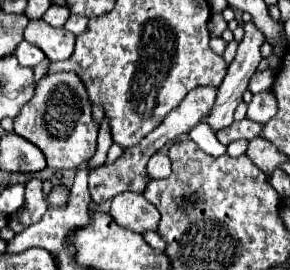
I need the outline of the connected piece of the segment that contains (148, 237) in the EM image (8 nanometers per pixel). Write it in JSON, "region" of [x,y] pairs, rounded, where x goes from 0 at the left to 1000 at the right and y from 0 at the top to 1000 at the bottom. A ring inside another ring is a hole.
{"region":[[[493,856],[493,885],[500,885],[534,930],[548,930],[548,937],[569,930],[569,893],[562,893],[534,856]]]}

